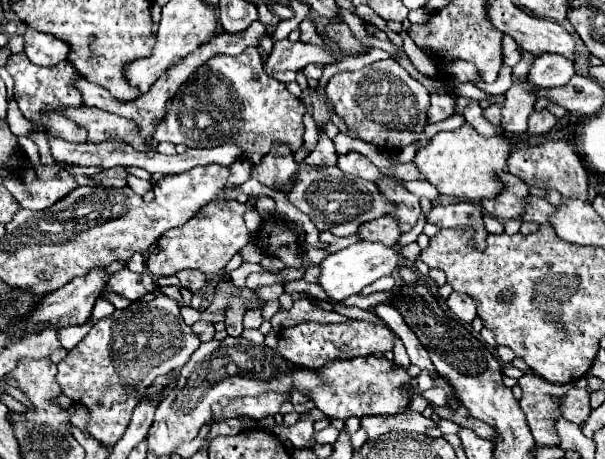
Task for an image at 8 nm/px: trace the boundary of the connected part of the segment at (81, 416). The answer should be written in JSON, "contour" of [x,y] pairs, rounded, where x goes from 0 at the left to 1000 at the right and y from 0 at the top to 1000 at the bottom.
{"contour":[[[119,885],[112,898],[116,898],[116,919],[119,919],[122,928],[129,928],[132,937],[142,937],[145,893],[142,893],[142,889],[132,889],[132,885]]]}

